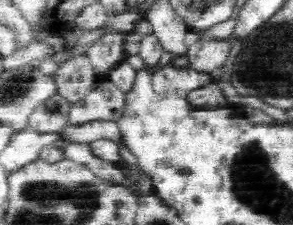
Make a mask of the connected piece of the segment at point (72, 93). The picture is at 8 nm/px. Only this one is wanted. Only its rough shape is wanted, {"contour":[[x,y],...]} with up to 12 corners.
{"contour":[[87,55],[60,64],[56,92],[71,106],[100,79]]}

